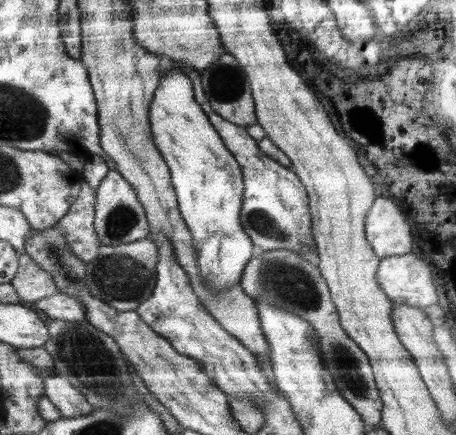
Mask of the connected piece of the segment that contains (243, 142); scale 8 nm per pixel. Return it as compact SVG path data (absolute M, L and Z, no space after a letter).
M164 59L162 74L169 72L183 72L193 84L194 98L207 115L209 122L215 127L219 136L223 139L225 147L231 151L231 155L241 165L243 173L243 206L241 206L241 227L251 238L256 251L267 252L271 250L292 250L299 254L316 254L316 243L313 239L312 216L308 194L303 183L291 168L281 166L275 159L264 155L257 148L257 141L247 134L246 127L236 125L217 114L207 102L202 87L202 74L187 67L183 62Z

